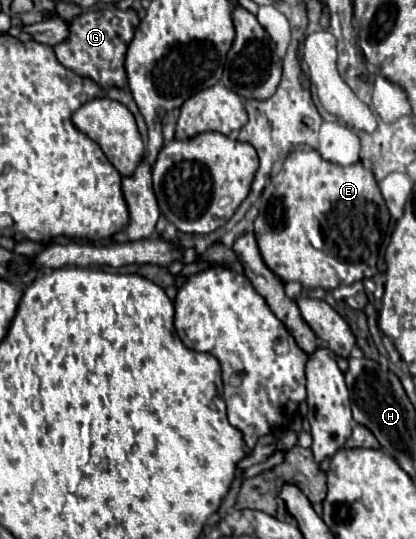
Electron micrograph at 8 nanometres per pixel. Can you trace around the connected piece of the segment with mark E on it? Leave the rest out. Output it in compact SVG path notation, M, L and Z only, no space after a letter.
M295 149L263 191L257 207L259 215L255 219L255 231L261 257L265 265L285 283L297 281L305 287L321 287L329 291L337 285L351 285L377 273L379 247L389 229L391 215L373 171L365 169L361 161L349 167L339 167L335 163L327 163L315 149Z

